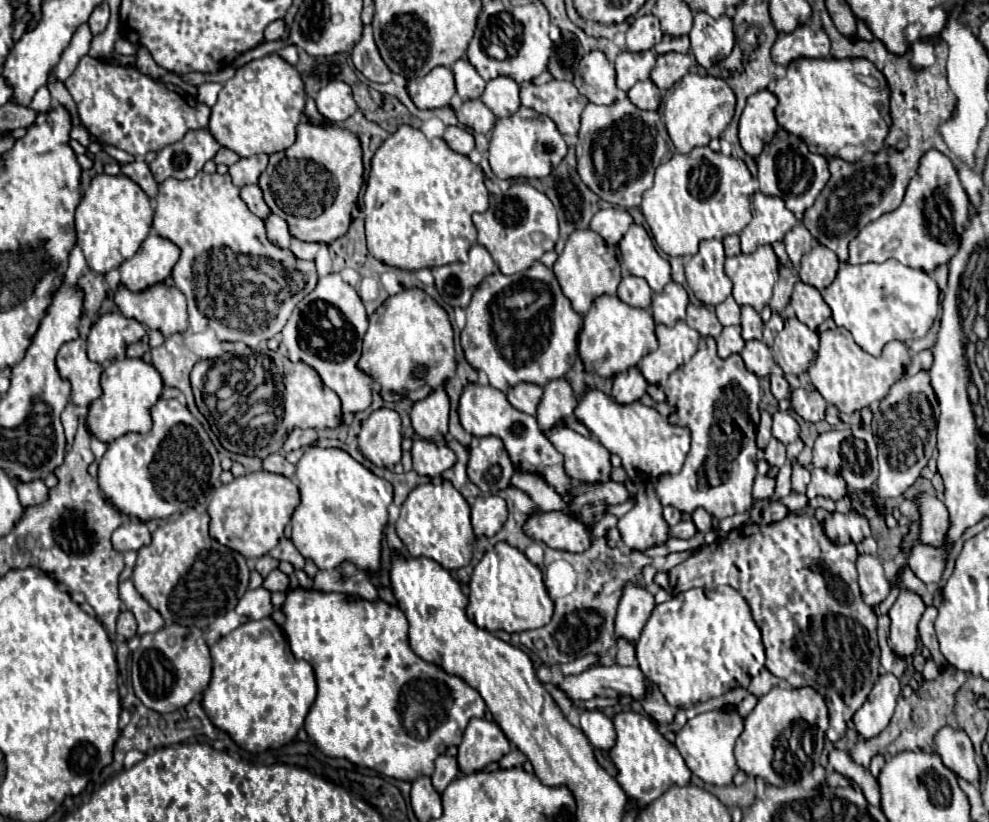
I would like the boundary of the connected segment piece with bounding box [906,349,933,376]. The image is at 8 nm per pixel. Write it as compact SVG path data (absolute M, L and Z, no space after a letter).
M926 349L920 352L914 359L916 361L915 366L910 367L906 375L913 376L920 371L928 371L933 363L933 355L931 349Z

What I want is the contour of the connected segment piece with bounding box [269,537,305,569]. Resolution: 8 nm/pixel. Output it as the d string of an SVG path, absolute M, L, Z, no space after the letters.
M287 537L279 539L279 543L271 549L269 555L275 557L275 559L279 559L279 561L289 561L295 569L303 569L303 565L305 565L303 555L297 551L297 547L295 547L295 545L291 543L291 539L287 539Z

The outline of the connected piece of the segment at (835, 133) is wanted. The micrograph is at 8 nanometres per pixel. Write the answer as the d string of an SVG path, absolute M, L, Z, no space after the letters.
M833 57L795 59L789 63L787 75L777 79L777 87L773 93L779 99L775 107L777 123L789 133L795 133L797 137L801 137L813 153L819 153L827 159L841 157L845 161L859 161L861 155L867 151L877 153L891 127L889 99L887 99L889 89L887 89L885 77L867 59L833 59Z

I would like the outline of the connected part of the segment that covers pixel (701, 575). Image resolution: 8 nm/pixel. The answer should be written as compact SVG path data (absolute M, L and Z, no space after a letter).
M807 505L777 523L749 523L729 531L711 545L695 549L683 563L669 571L669 589L673 595L699 585L703 589L713 589L713 585L731 585L739 591L749 603L753 619L761 629L767 653L765 667L775 677L785 679L791 687L813 687L825 699L829 709L827 739L837 741L843 737L847 721L865 703L879 679L877 615L861 597L855 569L857 557L859 553L855 543L839 545L829 539L823 529L823 521L819 521L815 517L815 509Z

